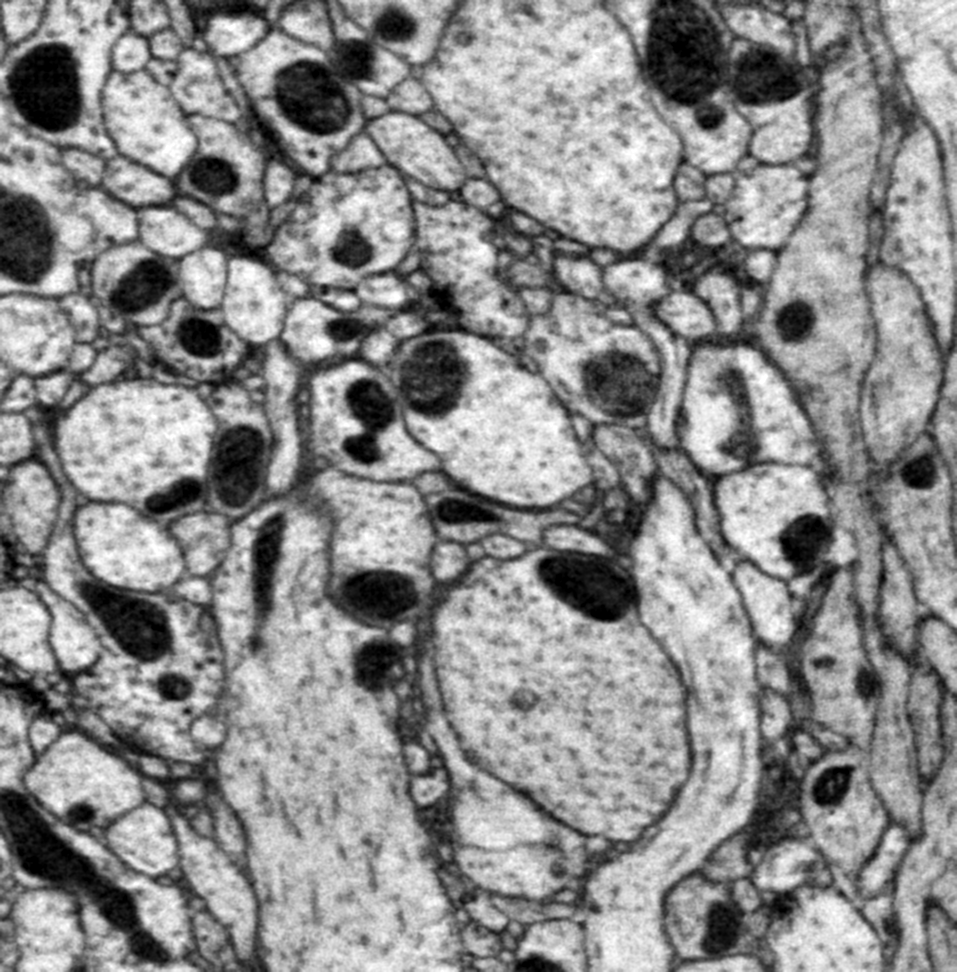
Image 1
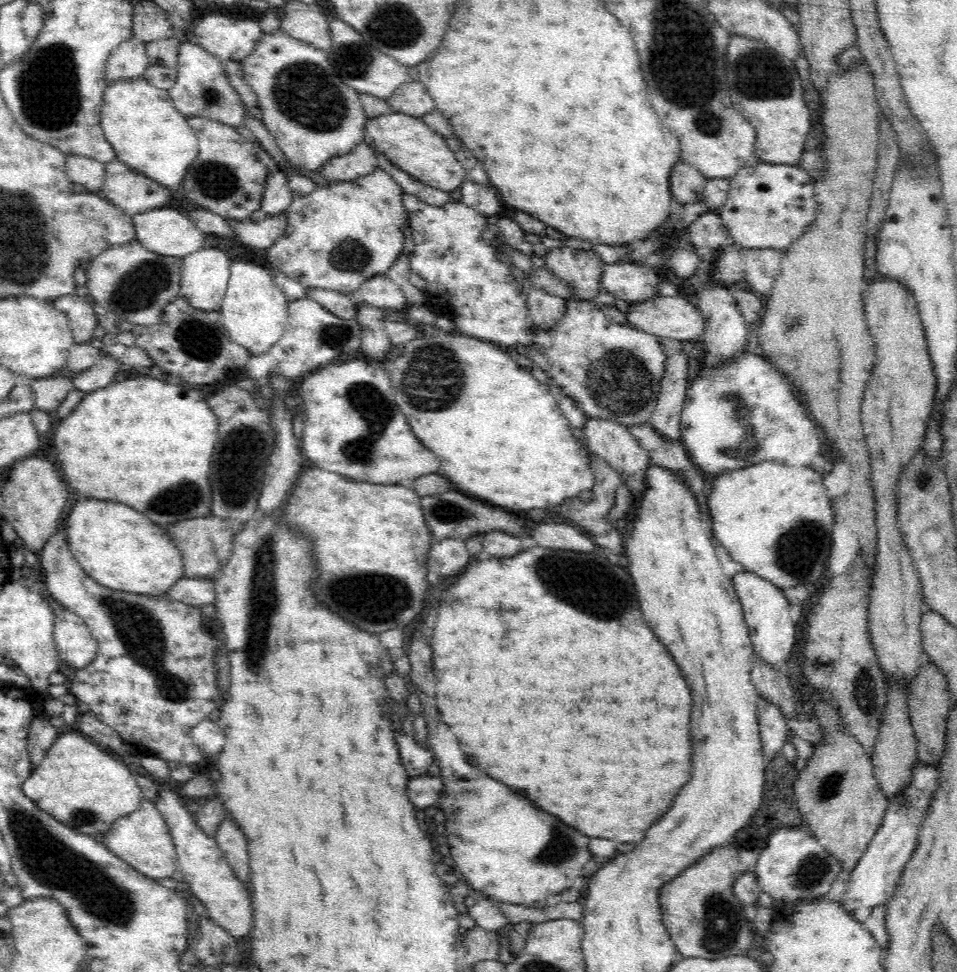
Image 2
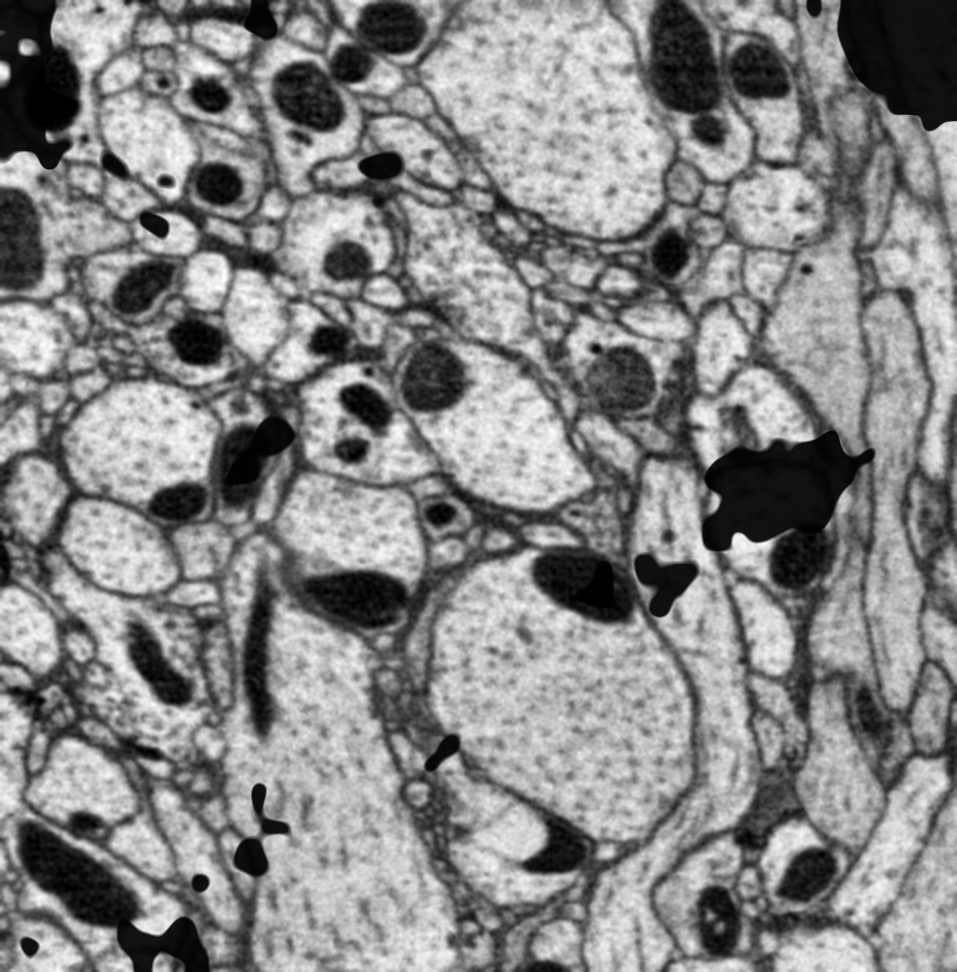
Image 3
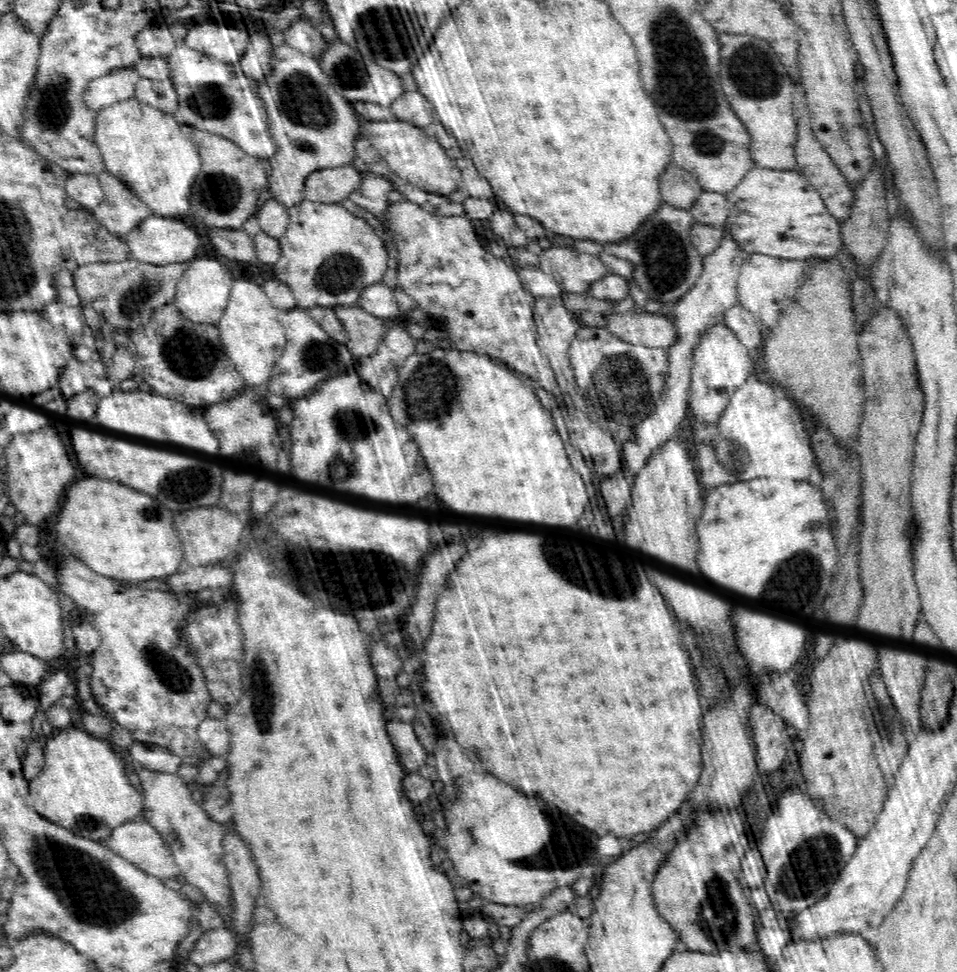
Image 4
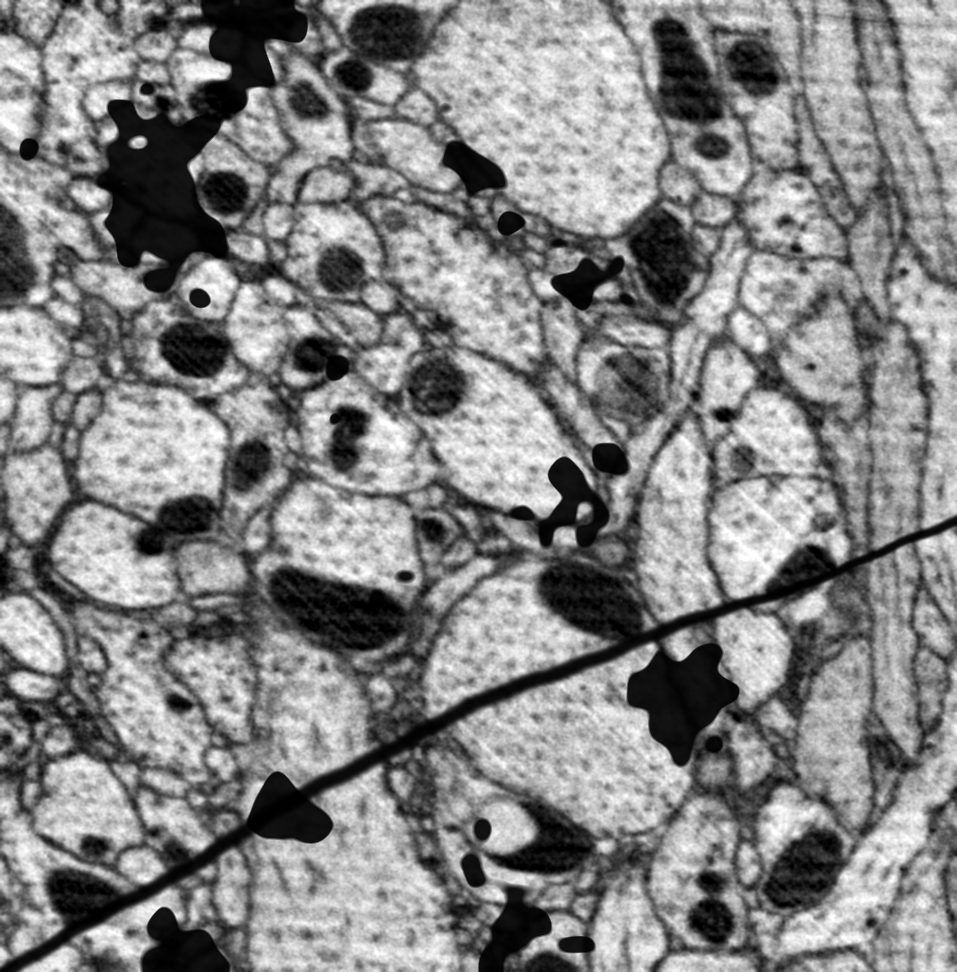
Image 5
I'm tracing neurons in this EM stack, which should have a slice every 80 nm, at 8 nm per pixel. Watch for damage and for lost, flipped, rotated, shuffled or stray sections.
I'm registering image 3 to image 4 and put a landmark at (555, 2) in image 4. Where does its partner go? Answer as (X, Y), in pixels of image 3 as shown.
(556, 0)

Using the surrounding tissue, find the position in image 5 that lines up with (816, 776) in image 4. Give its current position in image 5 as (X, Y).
(809, 781)

